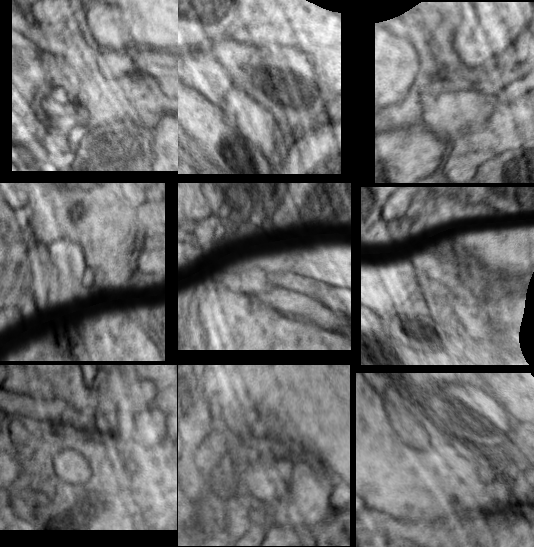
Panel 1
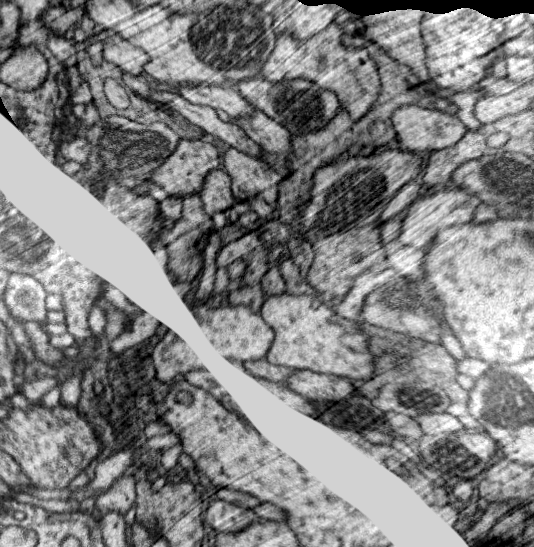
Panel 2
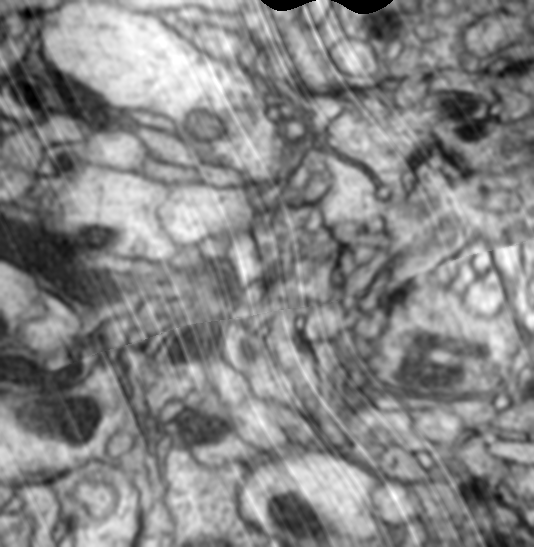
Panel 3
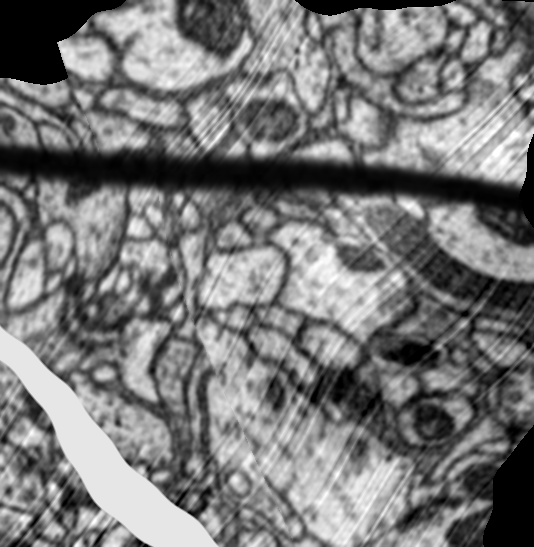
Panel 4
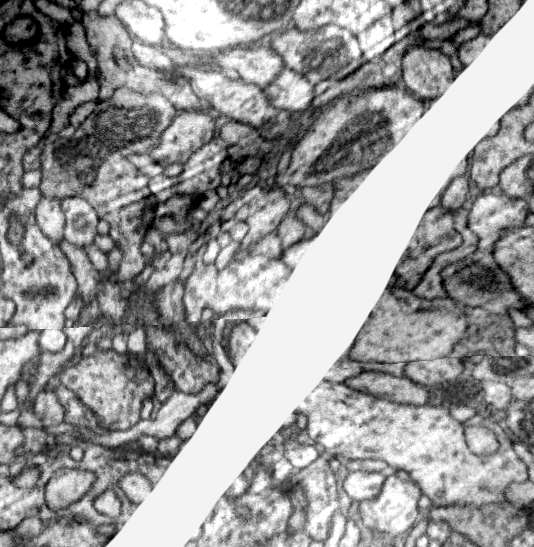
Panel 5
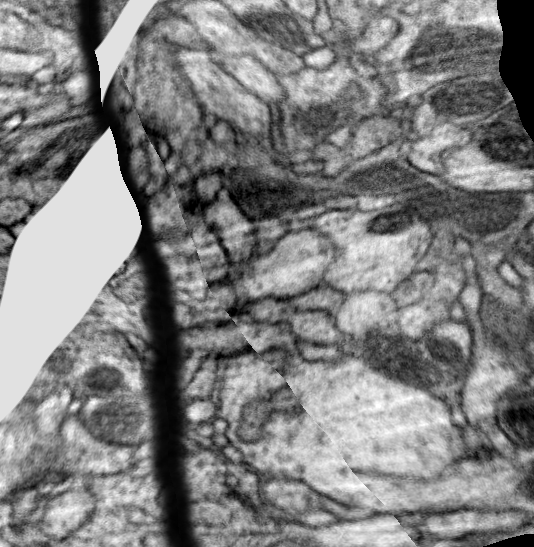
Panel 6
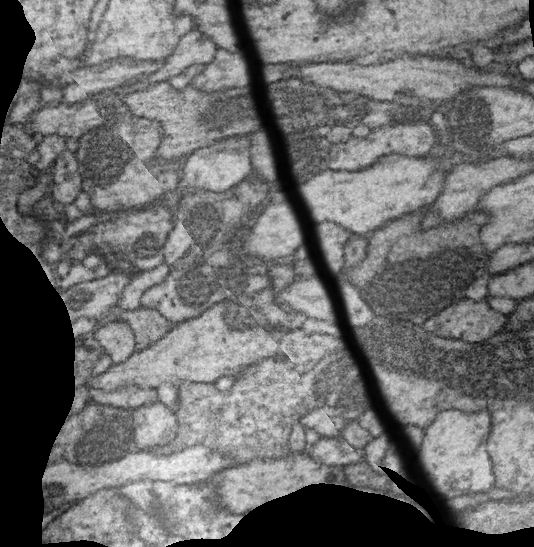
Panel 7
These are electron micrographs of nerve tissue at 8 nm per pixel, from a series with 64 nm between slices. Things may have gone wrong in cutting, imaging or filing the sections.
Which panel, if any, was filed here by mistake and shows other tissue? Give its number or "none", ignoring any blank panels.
7

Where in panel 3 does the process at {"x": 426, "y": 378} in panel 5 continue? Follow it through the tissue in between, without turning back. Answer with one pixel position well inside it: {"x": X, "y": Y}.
{"x": 119, "y": 149}

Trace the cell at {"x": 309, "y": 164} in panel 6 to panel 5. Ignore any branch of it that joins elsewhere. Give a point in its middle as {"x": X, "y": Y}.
{"x": 321, "y": 196}

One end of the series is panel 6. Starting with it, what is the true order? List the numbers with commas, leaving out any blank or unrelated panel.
6, 3, 4, 1, 5, 2

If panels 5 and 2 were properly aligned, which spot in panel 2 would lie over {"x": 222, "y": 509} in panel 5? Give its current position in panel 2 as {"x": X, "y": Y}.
{"x": 100, "y": 532}

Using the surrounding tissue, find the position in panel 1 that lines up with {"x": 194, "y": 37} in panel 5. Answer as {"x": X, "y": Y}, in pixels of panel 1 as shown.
{"x": 149, "y": 29}

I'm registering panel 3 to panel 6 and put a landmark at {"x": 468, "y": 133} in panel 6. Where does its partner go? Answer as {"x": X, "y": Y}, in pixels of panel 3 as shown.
{"x": 10, "y": 333}

